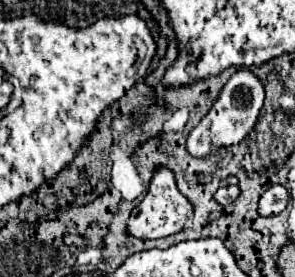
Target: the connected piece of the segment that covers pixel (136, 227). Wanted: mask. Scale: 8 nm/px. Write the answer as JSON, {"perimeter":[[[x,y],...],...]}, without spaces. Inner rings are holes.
{"perimeter":[[[166,167],[157,168],[145,199],[131,211],[129,233],[139,239],[159,239],[159,237],[167,237],[181,231],[185,227],[187,213],[181,213],[185,205],[179,205],[179,195],[182,194],[177,188],[173,172]]]}

